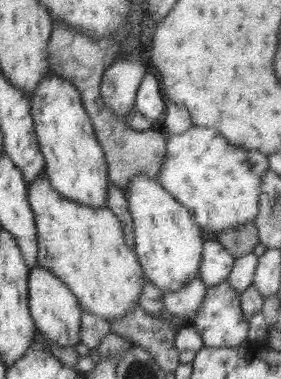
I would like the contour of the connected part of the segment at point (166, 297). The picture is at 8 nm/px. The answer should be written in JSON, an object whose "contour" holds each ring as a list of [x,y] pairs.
{"contour":[[[195,273],[195,277],[181,289],[163,293],[163,306],[167,312],[183,317],[184,325],[188,325],[189,322],[193,322],[193,317],[205,297],[205,291],[207,286],[200,273]]]}

